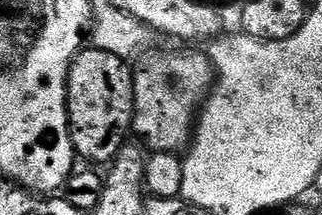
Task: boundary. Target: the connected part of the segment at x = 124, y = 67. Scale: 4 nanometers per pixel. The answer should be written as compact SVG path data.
M84 49L70 64L68 85L66 86L66 104L70 114L70 136L77 158L87 159L87 164L109 164L120 149L127 146L126 134L131 134L134 125L134 73L131 64L119 55L97 49Z

